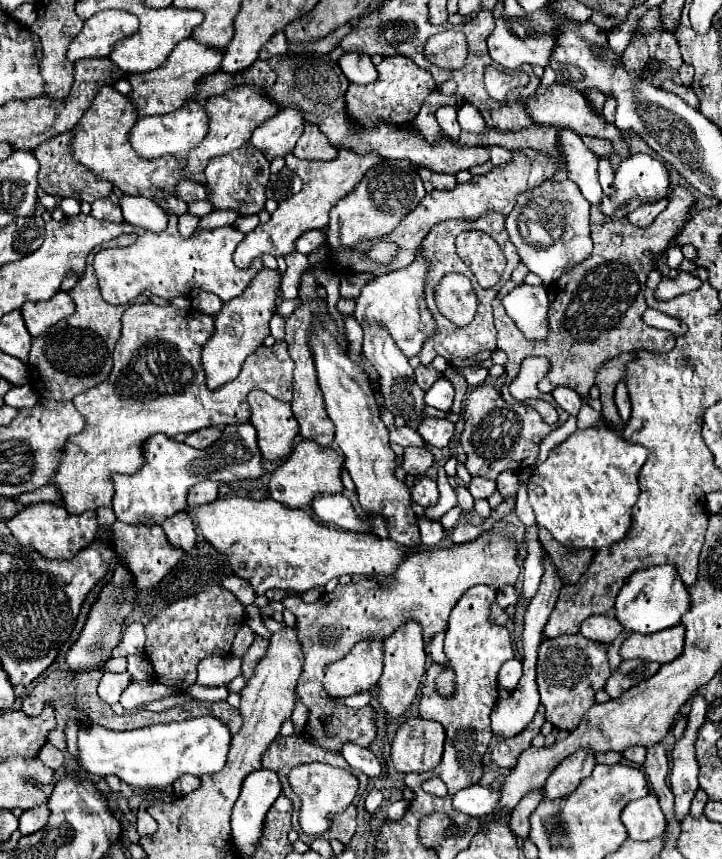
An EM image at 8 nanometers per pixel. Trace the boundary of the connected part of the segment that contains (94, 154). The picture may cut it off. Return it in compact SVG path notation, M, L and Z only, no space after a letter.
M110 85L100 87L88 111L74 127L74 139L70 147L72 157L84 167L88 167L96 177L110 181L114 187L122 189L128 195L142 195L146 199L176 195L174 187L182 179L180 163L174 161L172 155L154 161L138 157L128 143L128 131L132 129L134 123L136 123L134 105L124 95L120 95L114 87Z

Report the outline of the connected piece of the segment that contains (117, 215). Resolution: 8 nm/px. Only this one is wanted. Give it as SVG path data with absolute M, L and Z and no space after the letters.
M110 199L94 201L94 203L92 203L92 215L94 215L96 219L108 219L108 221L114 221L114 223L124 221L124 215L122 215L120 207L112 205Z

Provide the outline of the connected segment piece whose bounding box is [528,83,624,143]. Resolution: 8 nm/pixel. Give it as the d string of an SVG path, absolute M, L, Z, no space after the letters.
M550 85L550 87L538 87L534 99L528 99L528 109L532 113L532 117L536 119L538 125L554 125L554 127L570 127L574 129L578 135L590 135L590 137L598 137L598 139L608 139L610 143L620 143L624 141L624 133L608 123L604 119L602 113L598 113L592 103L588 101L588 97L582 91L576 91L574 87L566 87L566 85Z

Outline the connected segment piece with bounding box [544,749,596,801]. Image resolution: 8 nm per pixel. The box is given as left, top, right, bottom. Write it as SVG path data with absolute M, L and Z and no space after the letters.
M586 749L572 753L546 779L544 801L554 801L554 799L562 799L562 797L570 795L578 787L578 783L592 773L594 765L596 765L594 755L588 753Z

